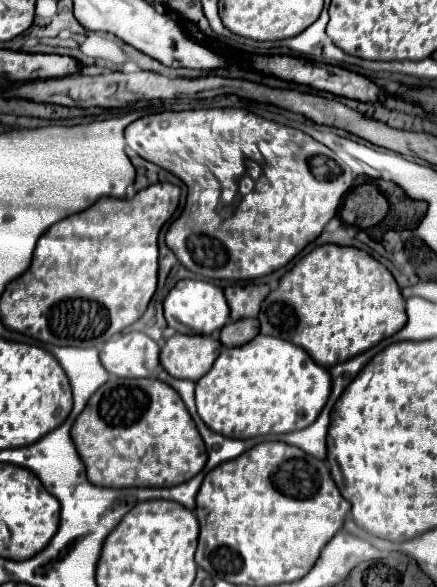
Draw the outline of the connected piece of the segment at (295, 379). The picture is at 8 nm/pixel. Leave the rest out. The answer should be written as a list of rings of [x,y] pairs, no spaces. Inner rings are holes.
[[[258,334],[254,340],[236,348],[222,348],[212,370],[196,382],[198,416],[210,430],[230,438],[252,438],[264,434],[284,434],[302,430],[318,418],[328,396],[330,396],[330,372],[318,366],[314,360],[310,360],[310,356],[302,348],[282,338],[266,334]]]

